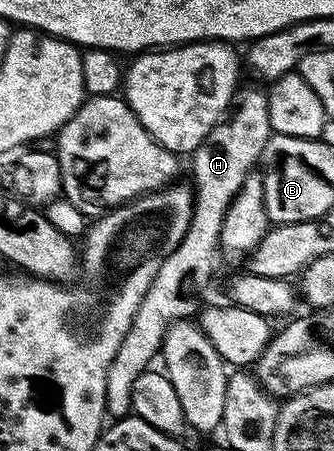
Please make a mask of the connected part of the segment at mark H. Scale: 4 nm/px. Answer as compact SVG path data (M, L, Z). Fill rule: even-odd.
M248 86L245 90L244 87L237 89L230 113L217 122L206 140L202 140L199 148L192 151L190 182L194 187L196 203L190 228L186 236L182 236L178 248L174 248L174 252L166 256L162 268L158 268L158 276L154 276L132 326L110 364L110 372L106 376L106 411L113 419L129 416L134 380L146 373L152 361L157 361L167 330L180 319L191 319L201 309L200 297L212 282L212 269L216 266L216 254L220 250L220 233L226 212L234 196L238 196L238 188L242 188L248 175L257 169L263 159L264 149L272 135L267 89Z

